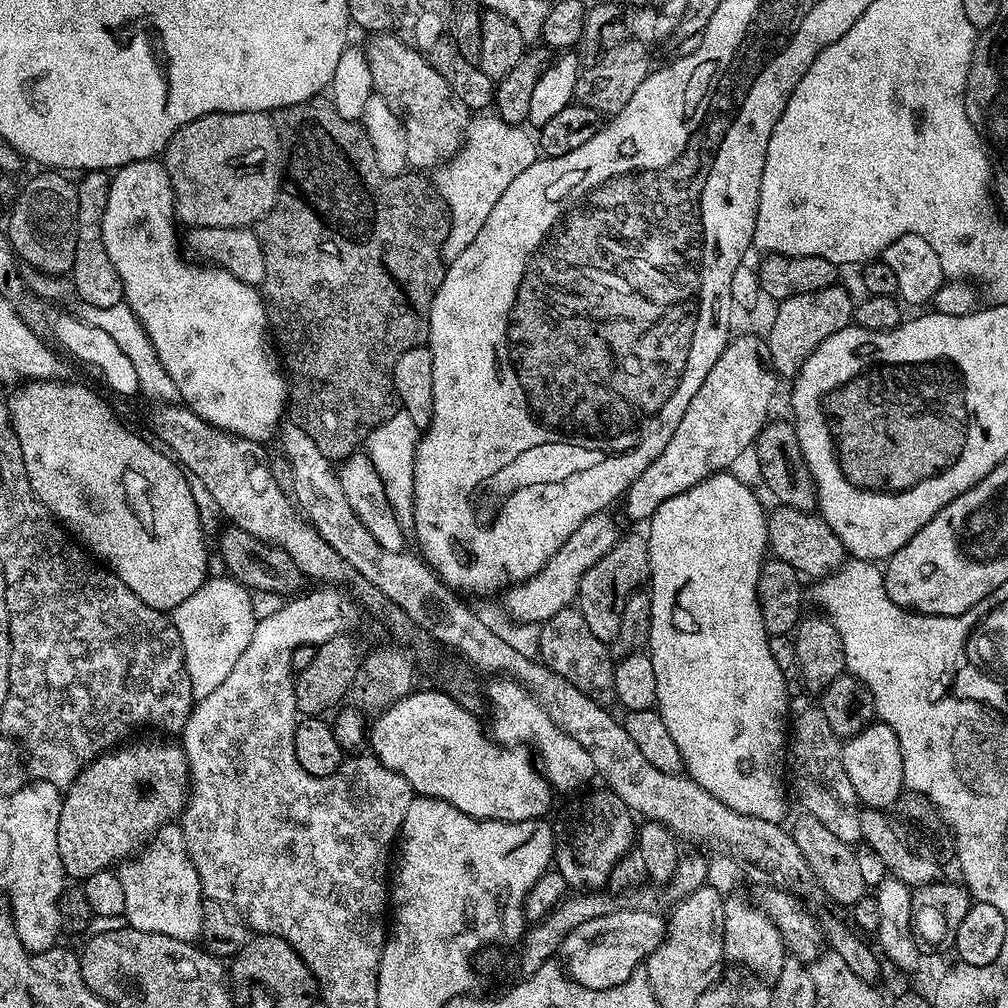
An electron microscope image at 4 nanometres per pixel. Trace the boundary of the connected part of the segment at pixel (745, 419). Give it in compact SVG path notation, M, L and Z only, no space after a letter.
M736 336L729 339L727 346L722 350L718 362L710 366L710 374L706 374L706 382L698 386L698 394L690 398L690 406L686 406L686 414L682 414L682 422L678 422L678 430L670 434L670 442L666 442L666 450L638 474L638 478L631 484L623 497L622 505L628 511L632 520L647 522L670 498L682 494L693 488L695 484L701 484L706 478L715 476L717 472L731 469L732 463L751 449L756 443L758 434L770 419L768 411L772 408L772 399L776 396L776 380L778 373L772 366L770 350L767 339L760 336Z

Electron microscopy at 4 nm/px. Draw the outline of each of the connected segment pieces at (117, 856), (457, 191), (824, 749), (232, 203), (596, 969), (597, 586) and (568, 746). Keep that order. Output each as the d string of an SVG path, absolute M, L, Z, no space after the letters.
M140 744L133 752L120 751L124 750L106 752L86 765L80 771L80 777L68 785L66 795L60 801L58 858L62 858L65 877L72 879L73 876L76 879L73 881L82 882L90 874L98 874L103 868L111 869L118 861L129 857L137 845L179 817L190 794L188 760L183 747Z
M495 114L477 116L480 117L469 123L463 143L455 155L440 164L434 172L435 186L446 202L448 213L452 215L450 234L446 234L446 242L440 248L440 256L445 262L458 258L458 254L474 242L486 218L490 218L494 202L502 198L506 186L510 186L510 182L514 182L514 178L518 178L518 174L522 174L522 170L538 158L537 141L527 127L507 124Z
M819 706L804 708L797 716L795 713L791 717L790 735L786 740L786 768L790 773L791 791L794 796L796 792L801 806L804 807L801 809L807 815L818 818L818 822L822 822L822 826L826 826L826 830L831 830L836 837L842 838L842 842L855 846L861 843L862 805L858 794L854 794L854 785L850 783L850 778L846 778L846 770L842 766L841 747L840 737L834 734L834 730L830 730L830 722L826 722L826 714L822 714Z
M215 112L194 118L170 138L162 163L172 183L177 221L188 228L255 225L282 191L280 139L267 112Z
M609 910L606 915L601 916L599 921L591 925L588 937L584 944L579 944L576 938L569 938L562 945L563 963L566 965L566 972L571 979L577 980L582 986L590 990L606 990L619 984L626 983L632 973L641 967L642 962L647 961L648 955L664 941L666 931L666 920L656 912L616 912Z
M632 532L629 536L621 535L615 546L601 558L586 574L580 583L580 595L578 597L578 607L582 618L590 626L594 638L610 642L618 634L618 622L622 622L622 610L626 602L641 587L640 584L649 579L648 563L650 554L648 553L647 535Z
M496 678L491 682L493 684L489 688L487 685L486 688L486 700L492 703L491 735L506 746L531 746L542 765L544 775L548 778L548 783L557 793L575 793L583 789L583 784L596 776L594 758L590 758L590 754L586 754L586 750L582 750L582 746L578 746L578 742L570 738L570 734L554 726L546 710L542 710L540 703L521 684L515 684L507 678Z

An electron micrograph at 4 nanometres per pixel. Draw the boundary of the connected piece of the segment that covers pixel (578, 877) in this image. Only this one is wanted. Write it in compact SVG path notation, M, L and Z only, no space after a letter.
M600 786L597 792L585 791L585 796L577 795L560 813L555 813L556 820L551 821L552 850L554 868L566 878L569 889L600 890L607 885L610 870L630 851L638 835L638 824L634 813L618 794Z

